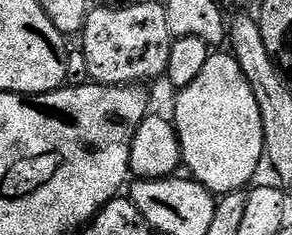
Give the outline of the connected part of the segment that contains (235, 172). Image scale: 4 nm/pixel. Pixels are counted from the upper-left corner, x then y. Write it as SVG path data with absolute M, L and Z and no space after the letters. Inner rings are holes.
M211 53L197 80L176 94L173 121L186 173L216 196L250 187L251 177L265 162L261 108L257 108L257 96L253 96L235 55Z

